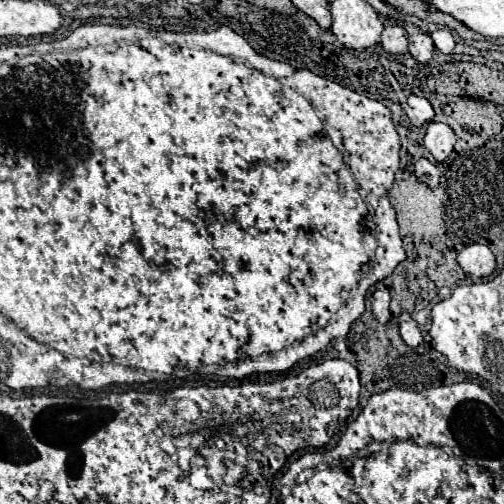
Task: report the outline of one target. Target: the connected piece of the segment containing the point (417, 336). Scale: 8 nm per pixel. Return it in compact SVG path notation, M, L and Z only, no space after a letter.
M403 312L399 316L399 328L401 328L401 338L405 340L407 346L413 346L415 348L415 346L419 346L423 342L419 326L415 324L415 320L407 312Z

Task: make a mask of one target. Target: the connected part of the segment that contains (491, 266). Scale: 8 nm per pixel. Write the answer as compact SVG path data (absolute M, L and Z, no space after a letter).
M469 244L465 246L459 256L457 256L459 266L469 272L473 278L483 278L483 276L491 276L491 272L495 270L495 256L493 252L483 246L483 244Z

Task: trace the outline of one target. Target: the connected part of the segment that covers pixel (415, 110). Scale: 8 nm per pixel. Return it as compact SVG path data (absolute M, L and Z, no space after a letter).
M411 94L409 100L407 100L407 104L409 104L409 106L407 106L407 116L409 116L409 120L411 120L413 126L421 126L421 124L433 120L435 110L433 110L431 102L429 102L425 96L415 96L415 94Z

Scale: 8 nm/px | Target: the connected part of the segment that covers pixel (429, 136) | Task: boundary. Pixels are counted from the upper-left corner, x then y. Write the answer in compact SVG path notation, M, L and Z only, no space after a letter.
M429 122L427 126L427 134L423 138L423 144L425 148L433 154L433 158L437 162L443 162L451 152L453 152L453 146L455 146L455 132L447 126L447 124L441 124L441 122Z

